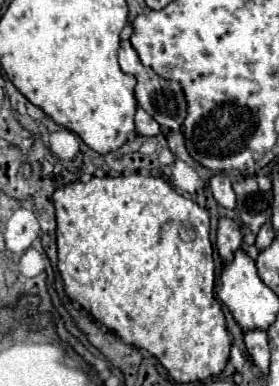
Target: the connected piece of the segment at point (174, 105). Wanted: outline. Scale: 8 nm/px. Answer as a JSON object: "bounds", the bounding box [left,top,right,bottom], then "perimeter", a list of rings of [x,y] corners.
{"bounds":[118,40,186,130],"perimeter":[[[124,40],[120,44],[120,52],[118,52],[118,62],[120,62],[120,68],[124,74],[130,74],[136,78],[136,88],[134,88],[134,94],[136,94],[136,100],[138,100],[138,106],[144,108],[160,126],[162,130],[180,130],[184,118],[186,118],[186,98],[184,98],[184,92],[180,88],[178,82],[174,80],[164,80],[160,78],[152,68],[144,66],[140,60],[138,60],[138,54],[136,50],[132,48],[132,44],[128,40]]]}

